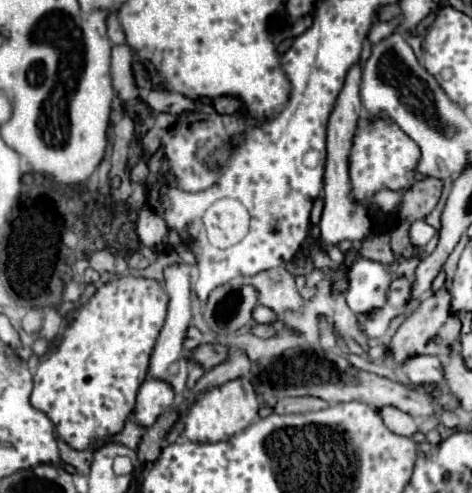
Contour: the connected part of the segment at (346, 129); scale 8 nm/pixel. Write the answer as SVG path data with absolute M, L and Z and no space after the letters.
M354 63L346 73L344 87L338 93L334 109L328 119L326 131L326 173L324 173L324 213L320 221L320 241L322 245L338 245L346 237L368 237L372 231L372 221L364 209L364 205L354 203L350 199L350 177L348 177L348 155L352 147L352 137L356 133L356 123L364 113L360 103L360 81L362 81L362 67Z

